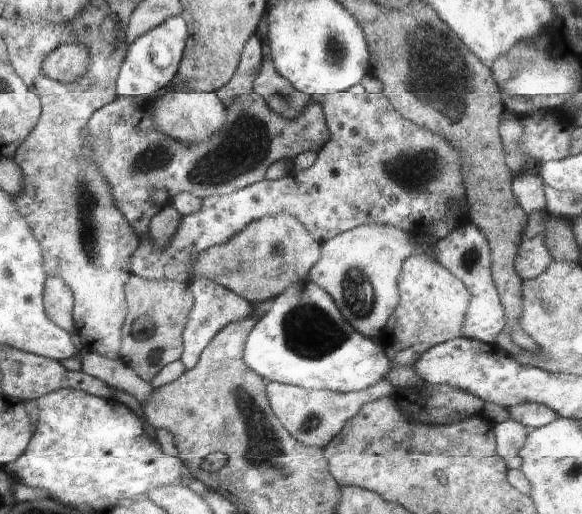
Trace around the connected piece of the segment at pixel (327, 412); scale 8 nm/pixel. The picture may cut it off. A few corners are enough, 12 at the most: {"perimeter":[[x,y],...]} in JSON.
{"perimeter":[[389,380],[349,393],[266,384],[270,408],[301,444],[321,450]]}

